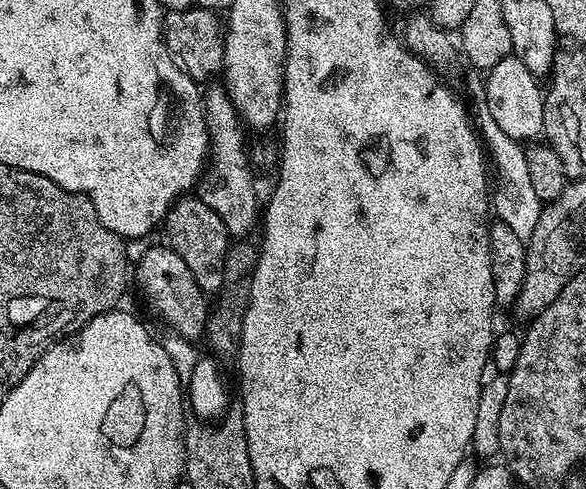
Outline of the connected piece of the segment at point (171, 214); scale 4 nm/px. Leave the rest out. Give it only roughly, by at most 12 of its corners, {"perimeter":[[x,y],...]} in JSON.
{"perimeter":[[197,195],[167,213],[166,244],[204,295],[219,292],[229,248]]}

